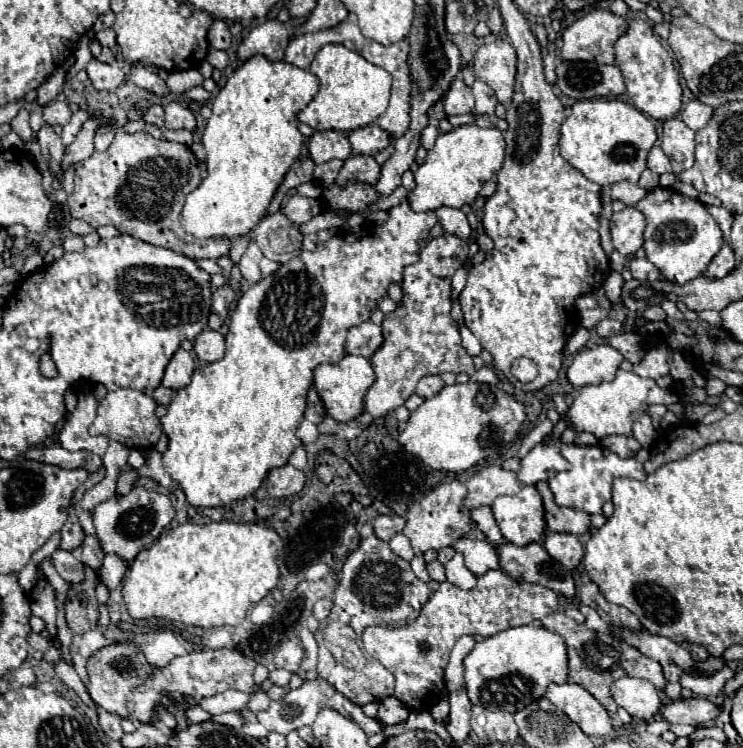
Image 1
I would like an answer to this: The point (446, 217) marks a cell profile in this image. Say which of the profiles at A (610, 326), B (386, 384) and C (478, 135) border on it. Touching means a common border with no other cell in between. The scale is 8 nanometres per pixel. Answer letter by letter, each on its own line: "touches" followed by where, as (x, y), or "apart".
A: apart
B: touches (457, 235)
C: touches (448, 206)

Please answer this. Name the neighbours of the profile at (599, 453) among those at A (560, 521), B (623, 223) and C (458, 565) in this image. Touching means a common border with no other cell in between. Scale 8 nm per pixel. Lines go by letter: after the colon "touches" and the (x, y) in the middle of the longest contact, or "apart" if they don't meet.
A: touches (562, 505)
B: apart
C: apart

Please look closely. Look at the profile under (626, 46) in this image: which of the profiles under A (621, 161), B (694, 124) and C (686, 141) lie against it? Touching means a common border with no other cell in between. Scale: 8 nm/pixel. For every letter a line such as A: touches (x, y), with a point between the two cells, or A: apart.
A: touches (642, 111)
B: touches (680, 108)
C: touches (669, 117)

